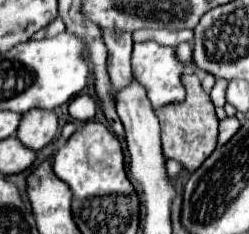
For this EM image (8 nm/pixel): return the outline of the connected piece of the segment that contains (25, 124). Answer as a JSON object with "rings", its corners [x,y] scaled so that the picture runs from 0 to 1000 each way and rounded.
{"rings":[[[133,462],[84,496],[68,590],[124,641],[165,641],[229,573],[229,496],[205,470]]]}

